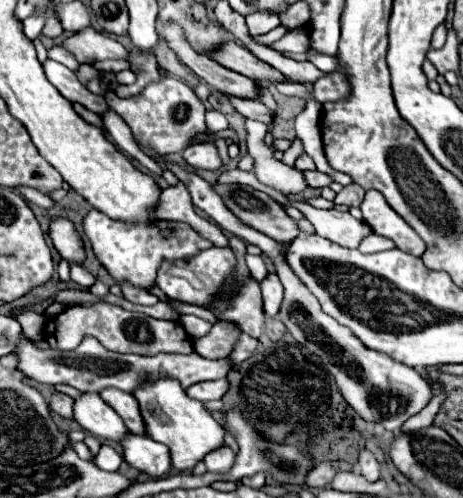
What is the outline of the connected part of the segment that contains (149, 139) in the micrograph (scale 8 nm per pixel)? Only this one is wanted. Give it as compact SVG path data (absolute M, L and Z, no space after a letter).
M172 76L148 84L138 96L132 98L118 98L114 92L108 92L106 102L126 120L126 124L132 128L136 142L148 146L150 150L156 150L158 154L182 152L188 146L190 138L194 138L200 132L206 132L204 124L206 108L202 100L194 94L194 90L188 84Z

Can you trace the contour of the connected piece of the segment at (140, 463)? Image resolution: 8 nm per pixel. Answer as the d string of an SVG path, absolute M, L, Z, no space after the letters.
M128 434L122 440L122 446L126 462L140 472L146 472L150 478L164 478L172 470L170 450L148 436Z

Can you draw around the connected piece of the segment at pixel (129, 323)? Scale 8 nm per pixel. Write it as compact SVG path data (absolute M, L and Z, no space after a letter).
M98 302L92 306L70 306L60 316L50 318L46 324L46 340L52 348L72 351L78 348L82 336L94 336L112 352L122 352L122 354L154 356L160 352L180 352L180 354L194 352L192 340L178 320L156 320L146 314L128 312L108 302Z

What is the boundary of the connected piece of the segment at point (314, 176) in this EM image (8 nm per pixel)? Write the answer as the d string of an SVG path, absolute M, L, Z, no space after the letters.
M312 170L312 172L306 172L306 180L312 188L324 188L324 186L330 186L332 184L332 178L324 172L318 172L318 170Z

